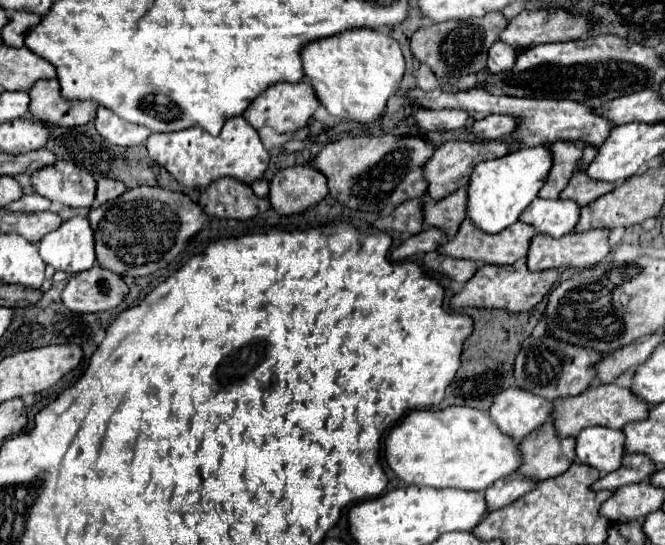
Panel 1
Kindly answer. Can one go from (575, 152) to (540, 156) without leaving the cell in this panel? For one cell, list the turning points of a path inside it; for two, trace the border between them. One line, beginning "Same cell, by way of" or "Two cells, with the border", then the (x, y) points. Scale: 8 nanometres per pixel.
Two cells, with the border (538, 196), (539, 191), (543, 188), (543, 185), (546, 183), (547, 177), (551, 172), (552, 153), (549, 149), (550, 144)

